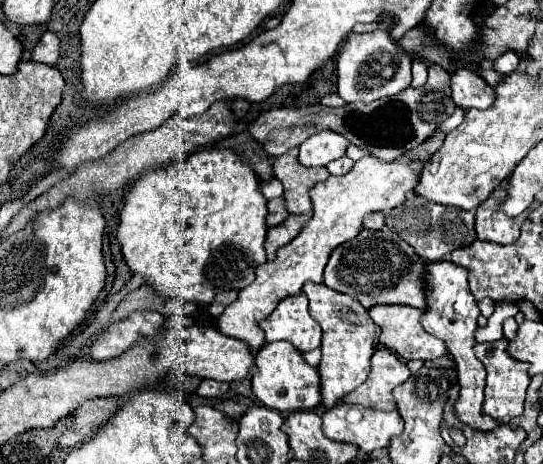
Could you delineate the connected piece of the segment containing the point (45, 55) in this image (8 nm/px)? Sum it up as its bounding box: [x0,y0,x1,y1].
[32,31,60,65]

